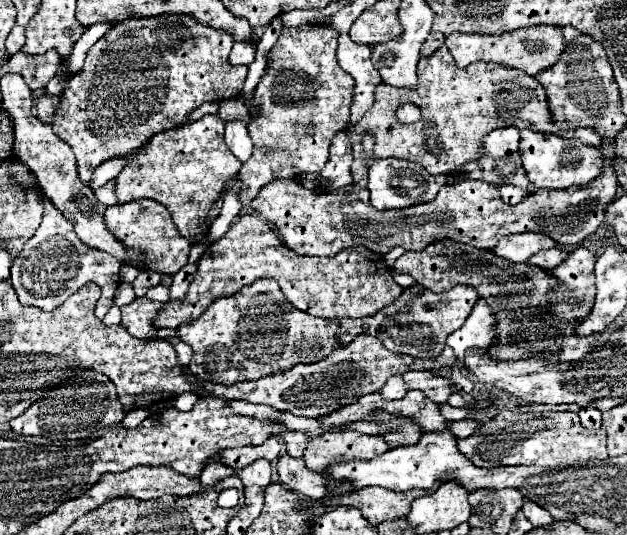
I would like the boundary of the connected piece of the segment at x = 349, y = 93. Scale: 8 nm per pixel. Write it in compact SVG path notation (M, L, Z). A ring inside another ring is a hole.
M327 24L283 28L277 44L269 52L265 74L253 92L253 100L257 100L257 112L251 116L243 102L231 102L231 110L230 99L221 102L221 120L245 122L255 148L237 176L225 182L221 196L209 210L207 224L219 216L223 196L235 182L241 182L237 196L239 202L249 206L265 184L277 178L295 178L299 174L317 172L325 164L331 138L349 124L349 112L353 104L353 78L337 64L337 40L339 32Z

